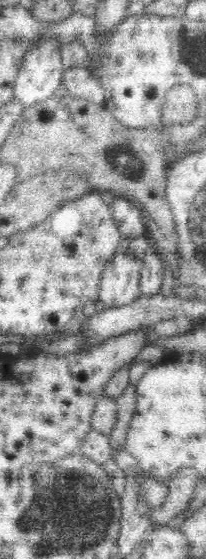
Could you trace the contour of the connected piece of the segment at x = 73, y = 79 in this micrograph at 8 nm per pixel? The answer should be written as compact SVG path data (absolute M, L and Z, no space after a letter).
M90 66L68 68L63 73L63 91L74 97L88 98L96 103L104 103L102 85L99 83L99 77L92 74Z

